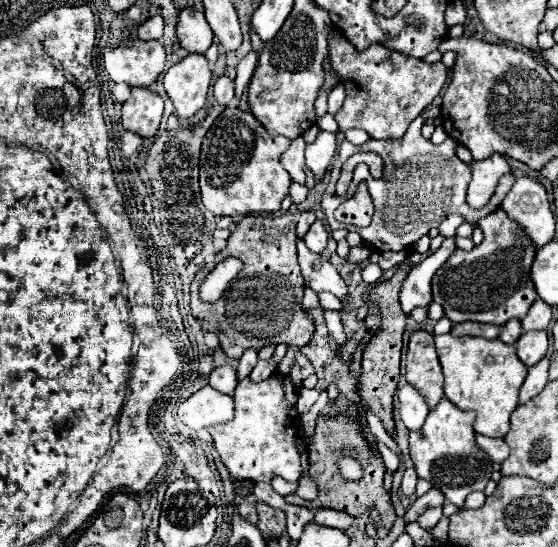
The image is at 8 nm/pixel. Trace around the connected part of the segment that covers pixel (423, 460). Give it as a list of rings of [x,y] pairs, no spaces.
[[[442,397],[430,411],[424,427],[410,431],[410,457],[418,477],[428,479],[456,507],[464,507],[468,493],[484,491],[492,473],[492,459],[474,441],[474,417],[474,411],[460,411]]]

